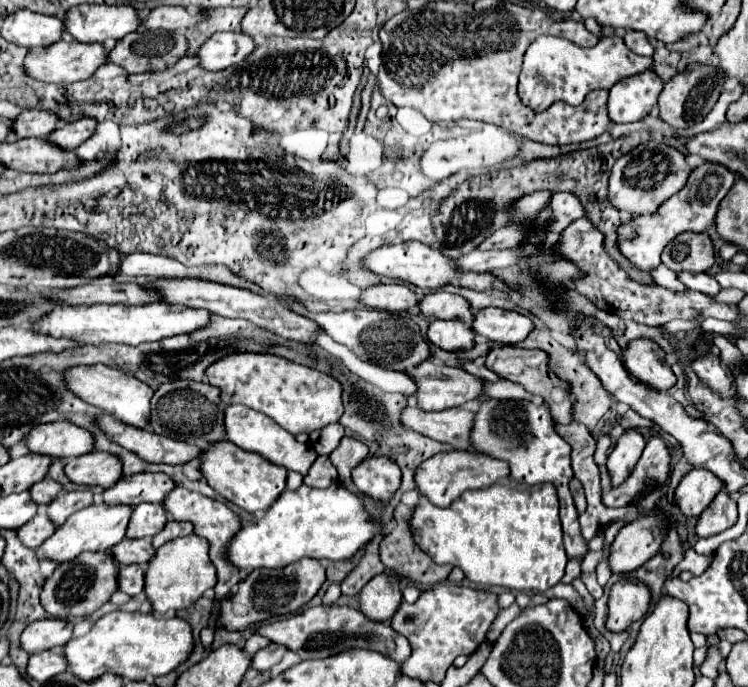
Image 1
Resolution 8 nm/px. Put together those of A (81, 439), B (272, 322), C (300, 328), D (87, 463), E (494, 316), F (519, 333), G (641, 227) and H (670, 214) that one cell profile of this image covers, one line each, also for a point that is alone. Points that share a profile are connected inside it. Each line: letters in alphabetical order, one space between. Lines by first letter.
A
B C
D
E F
G H

